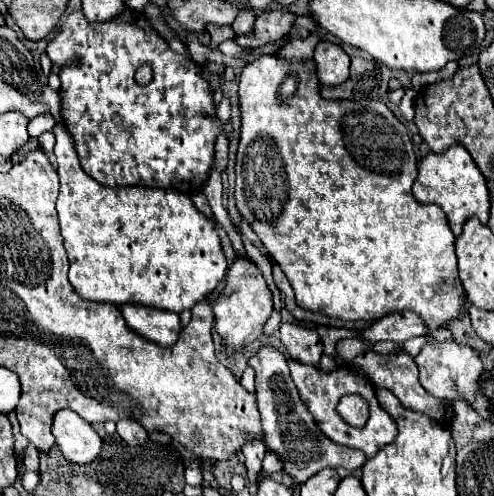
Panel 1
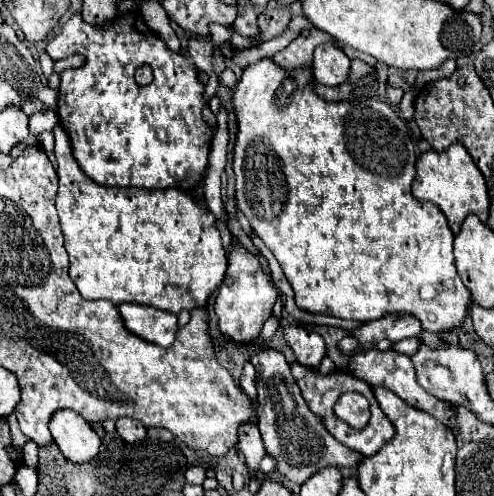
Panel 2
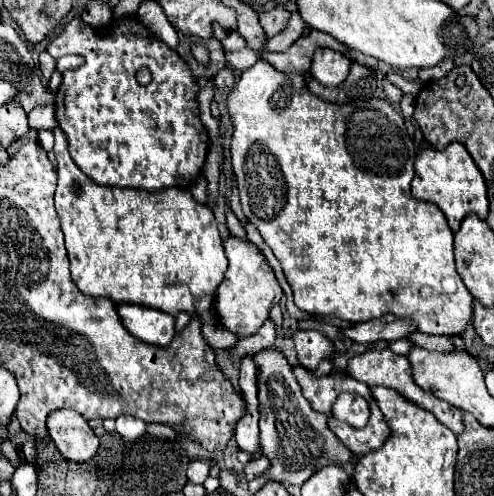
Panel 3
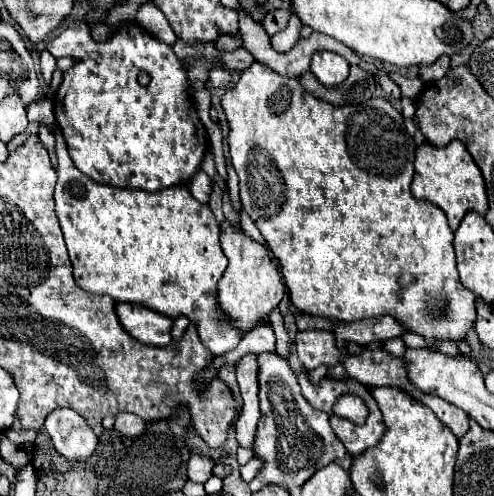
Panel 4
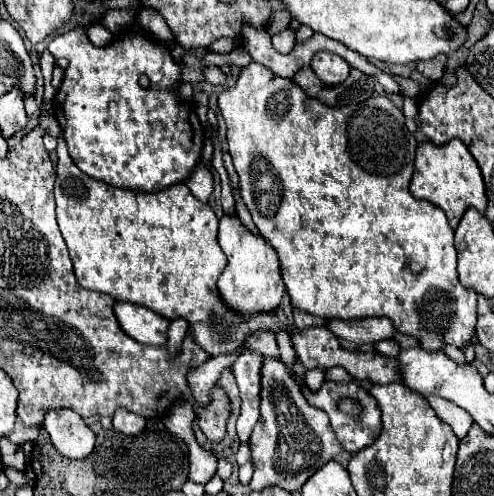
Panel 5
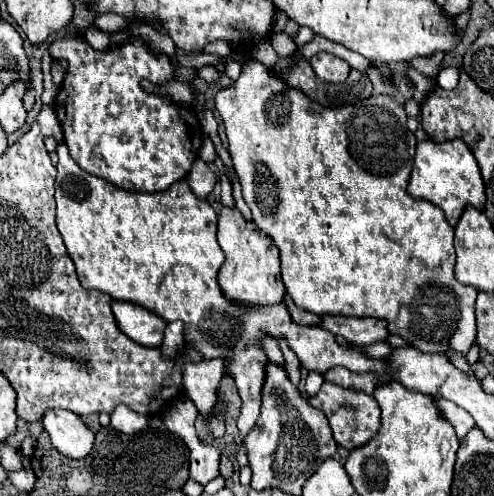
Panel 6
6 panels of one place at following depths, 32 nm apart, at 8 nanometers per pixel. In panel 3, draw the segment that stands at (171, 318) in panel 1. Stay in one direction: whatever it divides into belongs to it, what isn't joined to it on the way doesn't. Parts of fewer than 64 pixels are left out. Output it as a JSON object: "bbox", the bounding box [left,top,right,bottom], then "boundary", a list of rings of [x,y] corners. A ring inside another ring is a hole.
{"bbox":[118,304,174,346],"boundary":[[[118,304],[118,316],[124,328],[138,340],[154,346],[168,346],[174,338],[174,316],[164,316],[152,308],[140,308],[138,304]]]}

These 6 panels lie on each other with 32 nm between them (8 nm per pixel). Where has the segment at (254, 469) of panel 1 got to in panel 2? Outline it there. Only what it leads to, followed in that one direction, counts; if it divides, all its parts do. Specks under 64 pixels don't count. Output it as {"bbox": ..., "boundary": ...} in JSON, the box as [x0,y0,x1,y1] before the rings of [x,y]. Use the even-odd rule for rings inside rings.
{"bbox":[238,422,264,468],"boundary":[[[248,422],[238,432],[238,450],[246,456],[246,466],[256,468],[258,462],[264,458],[264,446],[260,444],[260,432],[256,430],[254,422]]]}

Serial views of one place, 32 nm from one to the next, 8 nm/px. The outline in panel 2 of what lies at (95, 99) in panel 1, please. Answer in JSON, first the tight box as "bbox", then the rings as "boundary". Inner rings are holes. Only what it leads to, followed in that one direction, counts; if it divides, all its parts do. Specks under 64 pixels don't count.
{"bbox":[46,14,212,194],"boundary":[[[76,14],[62,26],[62,32],[48,42],[46,52],[54,60],[62,60],[74,52],[86,56],[84,66],[64,70],[60,74],[62,84],[58,90],[56,110],[60,126],[70,136],[72,156],[76,158],[78,166],[94,182],[102,186],[134,186],[148,190],[178,188],[194,194],[208,166],[208,140],[212,136],[210,126],[202,120],[204,86],[186,56],[166,48],[166,44],[152,32],[138,32],[140,16],[130,20],[134,20],[132,26],[124,26],[124,18],[118,18],[118,22],[112,24],[92,26]],[[140,66],[150,66],[154,72],[154,80],[148,86],[138,86],[134,80],[134,72]]]}

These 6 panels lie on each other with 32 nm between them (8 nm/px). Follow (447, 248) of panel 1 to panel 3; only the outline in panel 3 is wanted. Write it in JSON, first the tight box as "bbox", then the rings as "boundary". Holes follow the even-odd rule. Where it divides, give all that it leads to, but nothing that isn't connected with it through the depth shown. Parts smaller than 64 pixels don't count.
{"bbox":[226,60,474,336],"boundary":[[[258,60],[254,66],[242,72],[240,82],[232,88],[232,92],[226,98],[226,108],[232,120],[232,140],[230,140],[230,152],[232,152],[232,168],[238,178],[238,190],[240,190],[240,202],[246,218],[260,230],[264,242],[272,248],[274,256],[280,260],[284,276],[292,288],[294,304],[312,314],[312,316],[334,316],[348,322],[364,322],[372,318],[380,318],[384,314],[394,314],[398,318],[412,320],[416,324],[416,330],[422,334],[434,334],[434,336],[460,336],[472,316],[474,316],[474,298],[464,288],[456,266],[454,266],[454,252],[452,242],[454,234],[448,228],[444,212],[436,204],[428,204],[422,200],[416,200],[410,194],[410,182],[414,178],[414,158],[416,158],[416,146],[414,140],[408,136],[404,118],[394,110],[394,106],[388,100],[374,98],[362,106],[352,108],[350,104],[328,104],[314,94],[308,92],[304,84],[306,74],[282,74],[274,66],[270,66],[264,60]]]}

